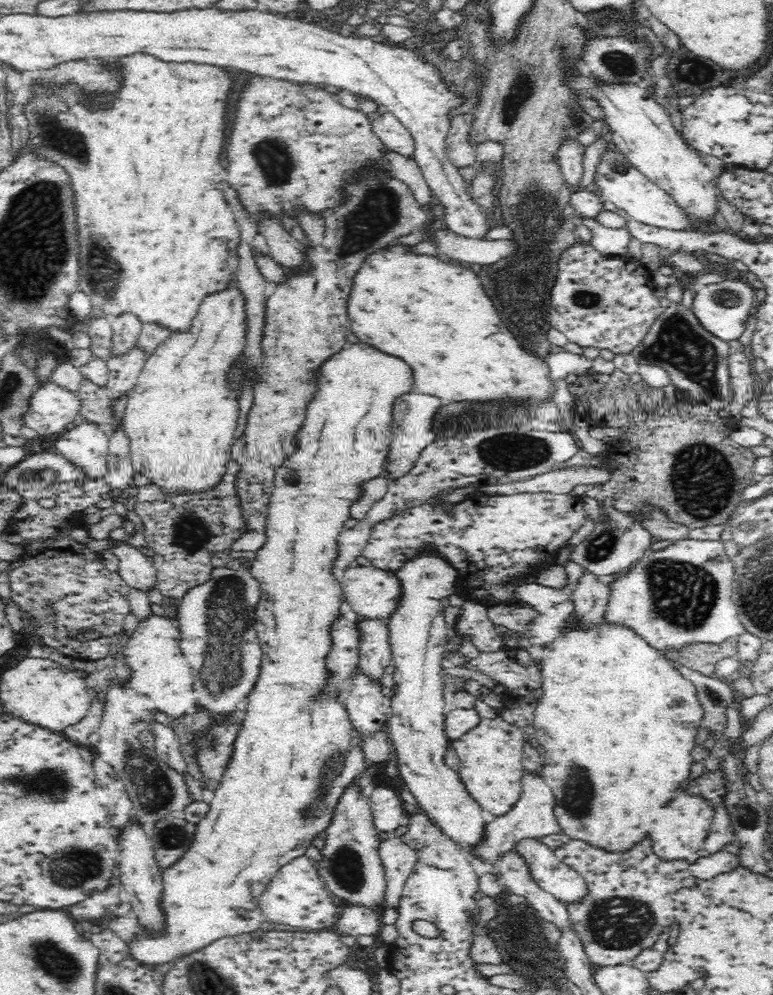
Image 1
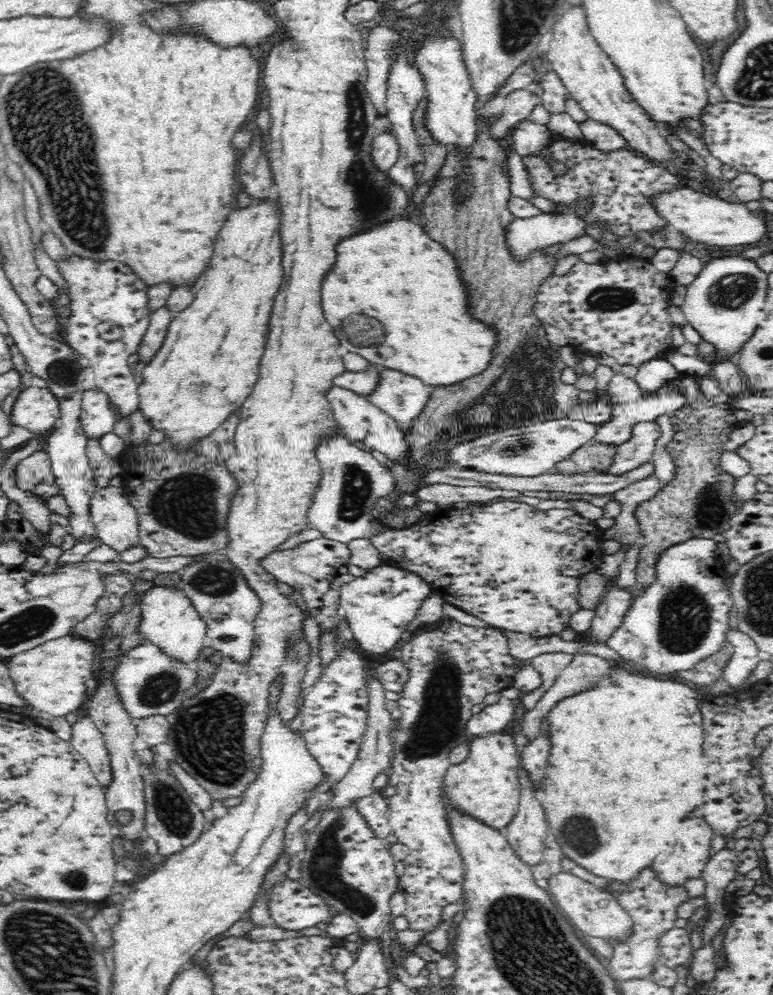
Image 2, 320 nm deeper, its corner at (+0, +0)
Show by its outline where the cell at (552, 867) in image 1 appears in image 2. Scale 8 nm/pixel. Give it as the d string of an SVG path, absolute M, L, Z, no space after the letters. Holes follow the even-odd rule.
M560 871L558 874L550 876L546 891L551 896L556 908L562 912L571 924L582 930L584 934L606 940L620 939L620 941L623 941L629 935L631 918L608 890L596 887L591 882L575 874Z

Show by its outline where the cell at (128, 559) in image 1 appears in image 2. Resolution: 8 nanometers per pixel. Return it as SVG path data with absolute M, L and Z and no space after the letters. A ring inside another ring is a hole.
M118 486L97 489L89 502L89 518L94 523L96 536L118 554L130 550L132 546L140 545L137 514L127 502L128 499L123 495L122 488Z

